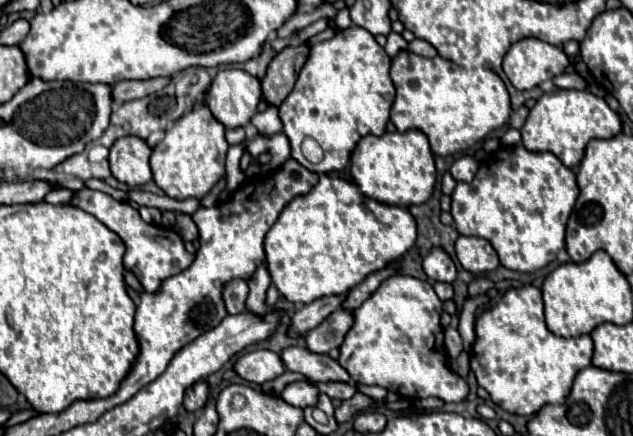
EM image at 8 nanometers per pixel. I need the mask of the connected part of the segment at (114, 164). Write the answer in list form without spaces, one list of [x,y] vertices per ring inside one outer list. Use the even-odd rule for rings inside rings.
[[[119,138],[109,152],[109,166],[111,174],[127,184],[127,186],[141,186],[151,180],[149,168],[151,148],[141,138]]]

